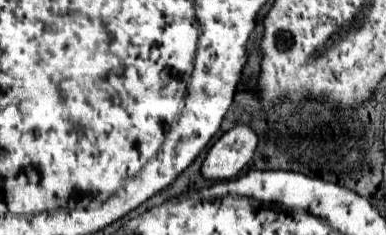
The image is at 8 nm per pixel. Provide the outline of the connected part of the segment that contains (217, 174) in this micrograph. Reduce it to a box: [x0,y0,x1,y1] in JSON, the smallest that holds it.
[201,125,259,181]

